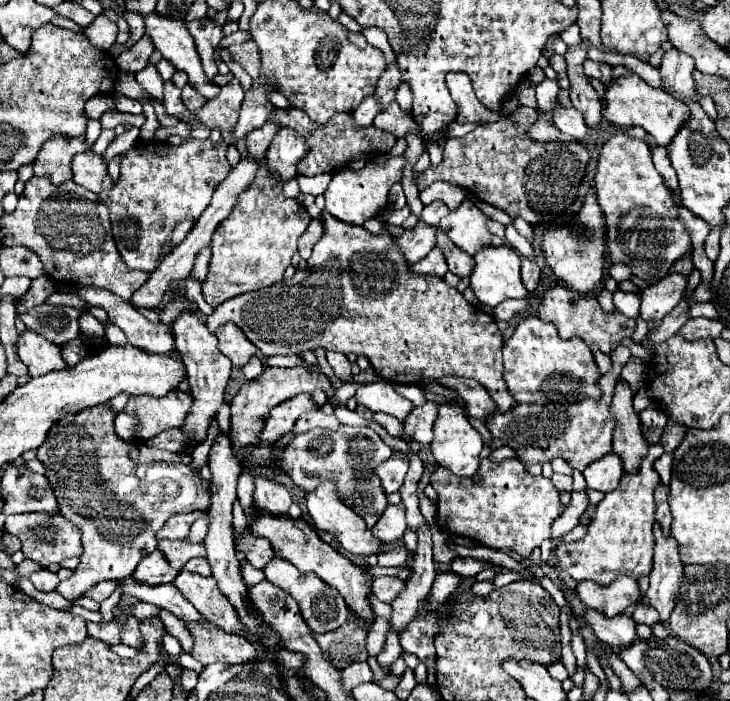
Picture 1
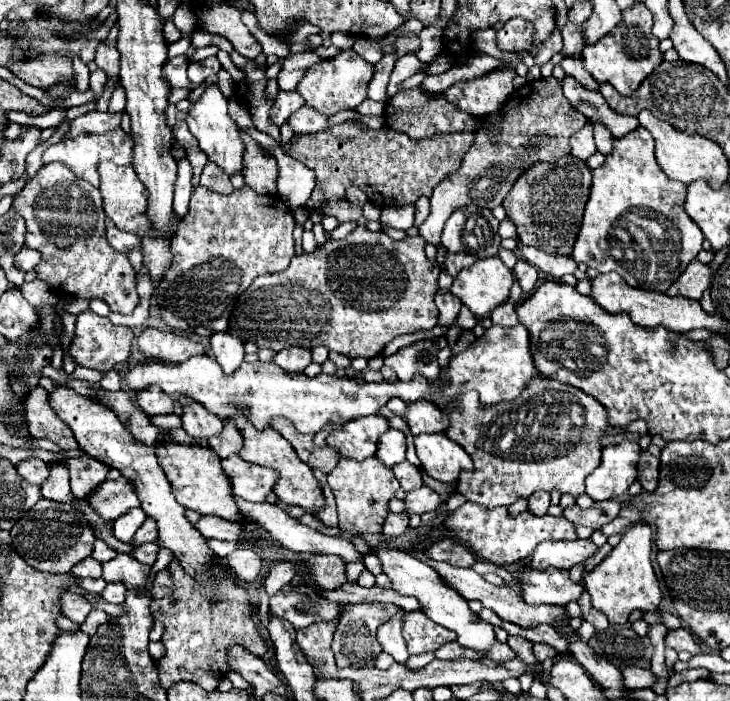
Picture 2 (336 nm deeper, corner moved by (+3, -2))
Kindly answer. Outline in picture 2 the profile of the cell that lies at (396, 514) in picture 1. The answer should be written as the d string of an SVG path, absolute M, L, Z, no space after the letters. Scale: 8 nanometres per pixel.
M422 486L422 488L414 490L414 492L408 492L408 496L406 496L404 502L408 506L408 514L422 514L422 512L436 510L444 500L432 488Z

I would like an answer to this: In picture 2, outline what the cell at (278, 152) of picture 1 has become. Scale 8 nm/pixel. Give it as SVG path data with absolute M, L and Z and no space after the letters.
M302 108L302 110L296 110L288 124L294 128L296 134L310 134L310 132L324 132L328 130L328 116L320 114L320 112L314 112L312 108Z

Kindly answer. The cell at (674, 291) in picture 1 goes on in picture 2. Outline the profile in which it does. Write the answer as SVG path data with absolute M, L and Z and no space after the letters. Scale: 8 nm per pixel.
M698 260L690 262L684 274L668 288L670 296L684 296L690 300L700 300L702 292L712 282L712 270L708 264L702 264Z

